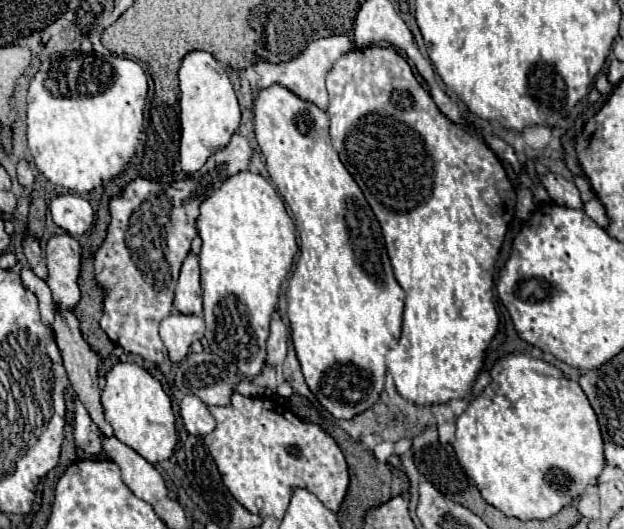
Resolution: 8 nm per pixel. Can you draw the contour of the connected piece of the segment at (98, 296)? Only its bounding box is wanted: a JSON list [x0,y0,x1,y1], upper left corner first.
[74,189,114,357]

